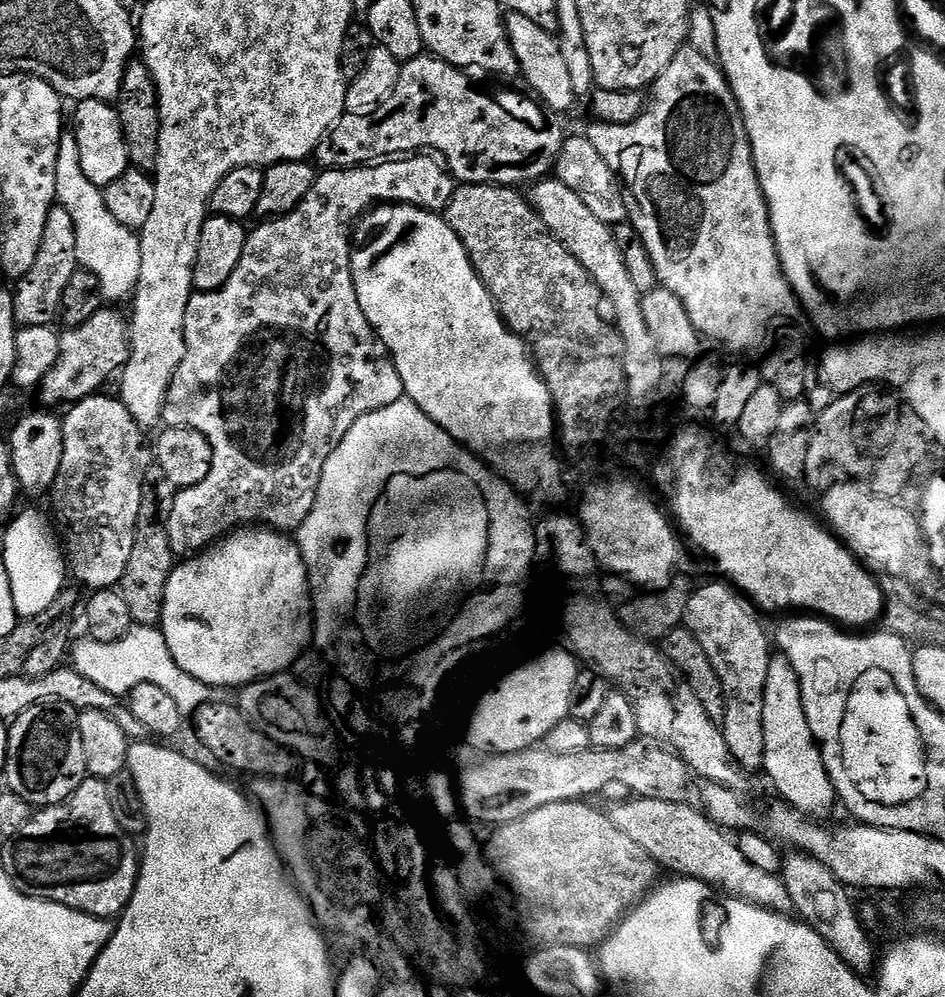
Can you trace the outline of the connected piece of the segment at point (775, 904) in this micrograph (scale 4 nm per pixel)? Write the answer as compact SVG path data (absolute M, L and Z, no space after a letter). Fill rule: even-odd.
M633 798L625 804L615 805L610 815L614 824L634 838L634 842L638 842L661 869L668 871L669 868L680 878L701 880L714 890L720 891L721 888L728 892L724 894L729 897L746 900L760 908L787 913L792 903L783 875L770 874L754 866L754 862L749 862L742 854L739 843L728 837L731 835L725 829L699 807L691 808L690 805L688 802L658 802L658 798Z

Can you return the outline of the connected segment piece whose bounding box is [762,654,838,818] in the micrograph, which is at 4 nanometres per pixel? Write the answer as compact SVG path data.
M783 654L773 655L770 662L770 670L766 678L766 694L762 702L762 722L766 734L766 750L764 751L763 775L772 779L772 784L780 792L788 792L786 802L792 808L813 818L824 818L835 804L838 804L836 785L828 777L828 771L824 765L824 759L820 753L821 745L815 744L818 740L817 733L806 722L806 710L802 706L802 690L798 682L798 674L794 674L794 666L790 666L788 657Z

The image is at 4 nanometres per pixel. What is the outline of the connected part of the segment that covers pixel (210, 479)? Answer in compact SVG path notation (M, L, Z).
M420 154L424 156L408 156L405 160L388 160L385 164L376 164L373 168L352 168L349 172L324 172L320 177L317 178L316 184L309 183L307 185L306 191L285 211L283 214L277 215L275 217L276 220L273 224L260 224L256 229L253 230L252 233L247 233L246 239L243 241L242 247L240 249L240 255L235 264L232 265L231 272L228 273L227 276L224 277L222 283L219 286L213 287L211 290L196 290L193 291L193 296L188 300L188 312L183 313L182 316L182 336L184 332L184 357L180 360L180 365L176 368L176 373L171 373L170 379L166 384L166 404L173 408L174 411L177 412L179 419L183 421L183 423L187 424L190 428L197 428L198 431L203 434L206 438L206 442L210 446L210 450L212 451L212 459L209 460L206 471L197 479L195 482L189 483L187 486L181 487L179 489L180 492L176 497L172 500L172 509L168 512L168 520L166 519L166 531L168 533L169 541L176 542L176 540L200 540L203 536L208 536L212 531L215 530L219 524L232 524L228 526L252 526L259 522L264 526L271 526L277 530L292 530L299 525L305 511L306 511L306 501L310 496L310 480L308 484L308 475L313 475L314 469L318 464L318 456L316 460L316 451L319 450L320 447L323 446L324 443L327 445L329 441L333 439L332 431L336 428L336 415L339 414L340 411L343 410L344 407L347 406L348 403L351 402L352 399L355 398L359 392L376 392L379 388L384 388L387 384L395 385L397 383L398 377L396 374L396 367L394 366L394 362L392 361L392 355L388 353L386 350L386 346L381 344L380 339L376 337L376 331L372 329L370 326L370 322L366 322L366 318L362 314L362 310L358 306L358 298L356 297L356 291L353 290L352 285L350 283L350 273L347 269L349 257L346 255L346 240L344 244L344 228L340 225L340 203L343 200L348 200L352 196L352 192L360 192L364 187L369 184L372 188L377 188L380 192L397 192L399 199L401 201L407 202L409 204L419 204L421 206L431 205L431 200L435 198L436 195L440 192L440 187L444 184L444 172L445 169L442 167L441 161L437 159L435 155L432 154Z

